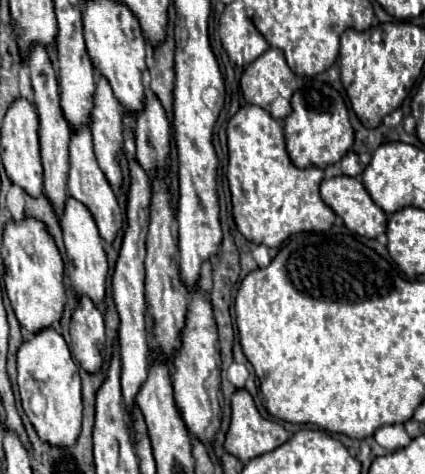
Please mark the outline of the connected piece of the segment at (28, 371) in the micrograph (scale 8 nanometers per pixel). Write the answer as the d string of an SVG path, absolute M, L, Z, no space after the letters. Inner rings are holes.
M46 328L34 334L18 350L18 388L22 408L30 418L38 438L50 446L74 446L82 426L82 396L80 376L64 338Z

